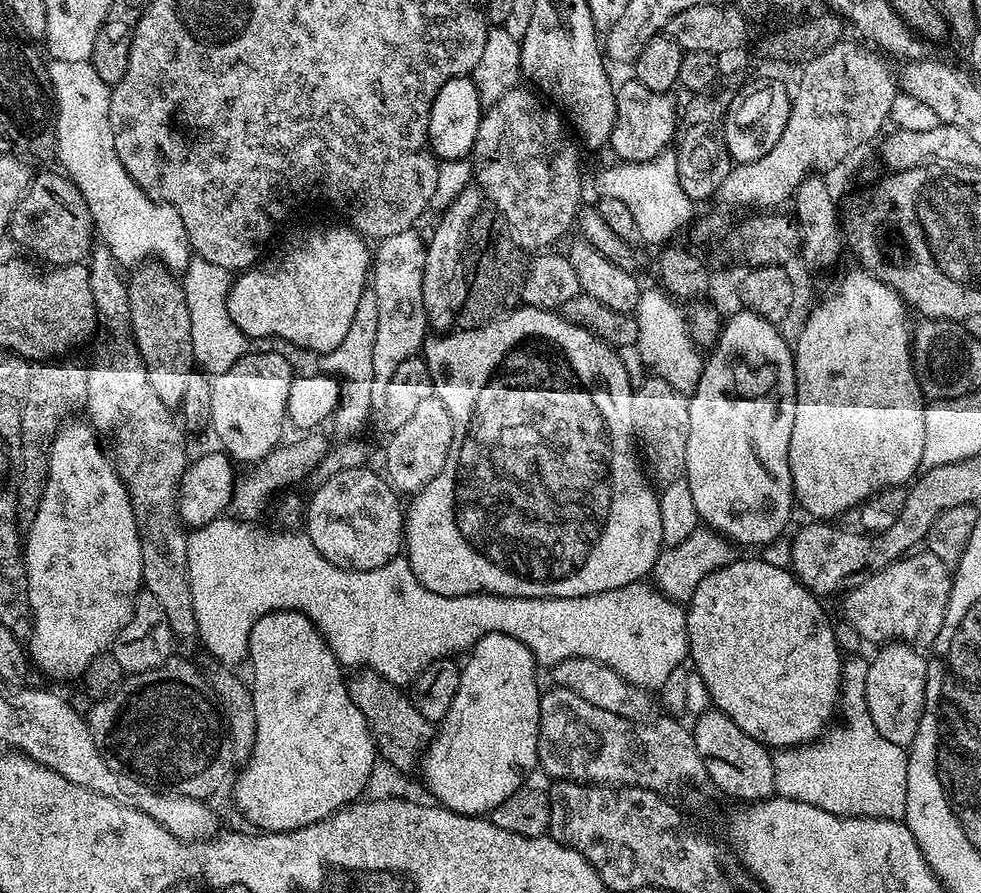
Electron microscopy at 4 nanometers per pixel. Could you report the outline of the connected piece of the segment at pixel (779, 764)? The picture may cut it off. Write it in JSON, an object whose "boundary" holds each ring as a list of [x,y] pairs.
{"boundary":[[[852,656],[843,661],[838,719],[819,740],[798,748],[781,748],[772,757],[775,795],[818,806],[835,816],[865,816],[903,821],[906,814],[908,754],[878,734],[866,706],[868,660]]]}

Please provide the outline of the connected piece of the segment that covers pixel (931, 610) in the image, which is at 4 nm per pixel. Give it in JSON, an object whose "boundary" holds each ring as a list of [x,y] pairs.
{"boundary":[[[913,551],[882,571],[875,572],[864,584],[851,589],[843,597],[844,616],[862,639],[869,640],[875,646],[889,642],[931,646],[936,643],[946,618],[952,593],[952,577],[950,569],[938,562],[932,552]]]}

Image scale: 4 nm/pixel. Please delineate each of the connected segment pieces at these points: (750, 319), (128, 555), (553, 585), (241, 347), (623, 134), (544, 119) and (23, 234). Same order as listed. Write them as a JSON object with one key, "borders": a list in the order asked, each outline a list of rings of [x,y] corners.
{"borders":[[[[739,310],[732,317],[723,321],[720,337],[707,353],[703,372],[698,386],[689,397],[690,410],[689,441],[686,446],[685,480],[690,486],[694,506],[697,507],[701,521],[716,533],[720,533],[732,544],[772,544],[784,532],[788,519],[794,509],[794,493],[792,491],[792,475],[790,474],[790,434],[794,434],[794,410],[796,409],[796,357],[791,343],[784,341],[781,329],[771,324],[766,318],[747,310]]],[[[65,423],[60,433],[54,438],[52,449],[48,455],[48,481],[46,490],[40,499],[40,505],[36,507],[31,517],[32,525],[26,528],[26,543],[23,545],[24,573],[28,576],[28,607],[32,617],[32,630],[26,640],[26,652],[31,663],[40,672],[45,672],[52,680],[72,680],[83,677],[88,664],[101,652],[111,649],[118,634],[126,626],[128,619],[132,617],[132,608],[136,605],[136,598],[142,591],[144,575],[142,574],[142,546],[140,545],[140,534],[136,531],[136,515],[132,509],[132,499],[128,493],[128,485],[120,479],[115,463],[104,453],[100,445],[101,437],[91,423],[72,424]]],[[[517,306],[499,320],[490,321],[484,328],[472,326],[464,330],[468,332],[460,331],[437,335],[432,338],[436,340],[429,339],[422,348],[422,355],[428,361],[432,387],[438,393],[442,406],[450,410],[454,434],[446,466],[442,466],[436,477],[411,497],[412,505],[407,505],[406,508],[406,559],[418,582],[426,586],[426,590],[443,596],[487,594],[542,600],[546,596],[589,596],[643,581],[653,571],[665,542],[662,538],[660,497],[657,489],[652,489],[644,481],[645,473],[634,443],[634,380],[628,377],[628,368],[620,361],[621,353],[582,326],[566,322],[566,318],[559,311],[546,308]]],[[[192,258],[189,259],[187,268],[183,269],[182,283],[184,285],[186,306],[190,310],[190,338],[192,339],[193,361],[199,367],[201,364],[205,368],[205,370],[203,369],[205,373],[212,372],[211,375],[213,377],[220,376],[226,370],[230,370],[230,366],[234,366],[234,362],[238,362],[238,358],[242,358],[246,351],[246,345],[244,345],[246,343],[246,337],[244,332],[241,328],[236,327],[232,323],[232,319],[228,316],[230,273],[228,269],[222,266],[214,266],[205,260]]],[[[629,78],[621,88],[619,85],[615,93],[616,121],[610,148],[616,151],[617,161],[641,164],[652,160],[675,141],[678,135],[678,108],[672,105],[671,95],[650,90],[635,78]]],[[[524,86],[511,88],[506,94],[502,94],[502,98],[498,98],[498,102],[483,109],[478,126],[478,138],[472,147],[470,159],[475,183],[482,189],[490,204],[497,208],[495,211],[501,217],[504,215],[508,219],[506,228],[514,238],[514,242],[519,248],[524,249],[525,253],[539,254],[551,249],[555,245],[552,243],[562,239],[567,234],[568,227],[571,229],[575,225],[576,217],[582,207],[581,149],[570,135],[565,117],[555,107],[545,103],[535,91],[532,93],[527,90],[532,91]]],[[[56,172],[33,175],[24,197],[12,212],[10,236],[34,255],[49,260],[49,265],[79,264],[94,247],[92,215],[75,184],[67,175]]]]}

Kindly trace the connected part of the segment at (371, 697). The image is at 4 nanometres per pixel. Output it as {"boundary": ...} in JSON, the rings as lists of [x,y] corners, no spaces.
{"boundary":[[[360,670],[353,676],[356,677],[347,681],[348,693],[366,718],[379,759],[389,760],[400,772],[410,771],[415,764],[417,767],[422,760],[422,750],[432,742],[433,725],[418,714],[411,695],[401,685],[392,684],[371,670]]]}

